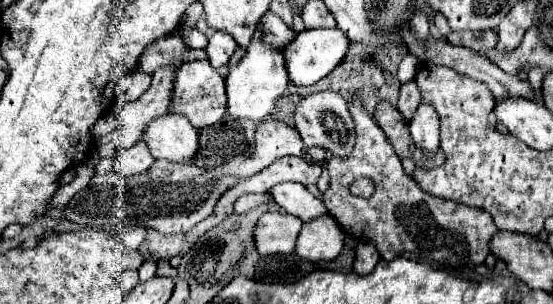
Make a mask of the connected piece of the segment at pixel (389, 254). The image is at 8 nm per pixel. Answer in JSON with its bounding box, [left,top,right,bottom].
[317,92,498,266]

